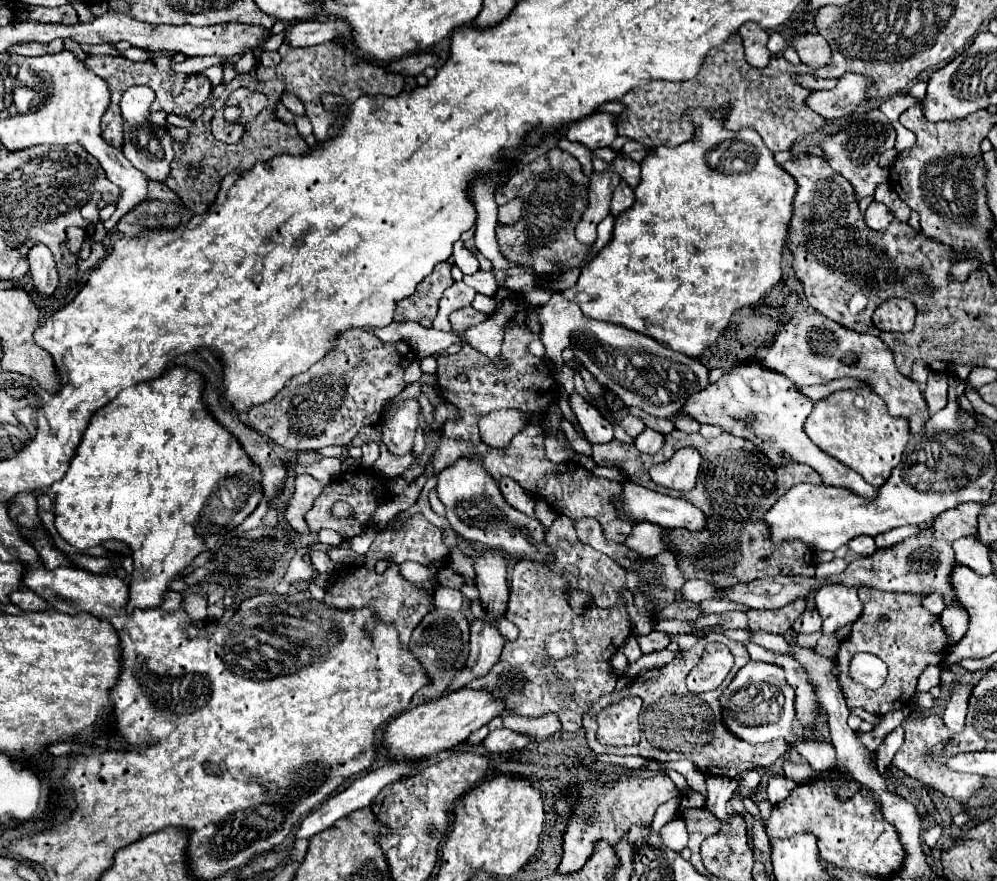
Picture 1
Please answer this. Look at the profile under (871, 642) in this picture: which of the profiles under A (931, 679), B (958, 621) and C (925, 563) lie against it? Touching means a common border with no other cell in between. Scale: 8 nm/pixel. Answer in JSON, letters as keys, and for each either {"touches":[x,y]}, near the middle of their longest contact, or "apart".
{"A":{"touches":[917,681]},"B":{"touches":[943,631]},"C":{"touches":[891,591]}}

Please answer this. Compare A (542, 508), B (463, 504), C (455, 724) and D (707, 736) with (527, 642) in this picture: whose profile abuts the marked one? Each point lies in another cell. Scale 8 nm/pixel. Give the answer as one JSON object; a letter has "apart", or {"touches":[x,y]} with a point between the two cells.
{"A":{"touches":[553,522]},"B":{"touches":[547,563]},"C":{"touches":[492,693]},"D":{"touches":[604,694]}}

